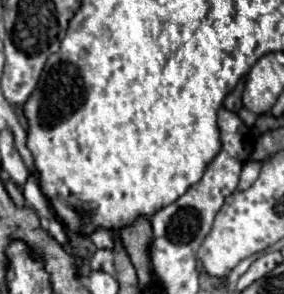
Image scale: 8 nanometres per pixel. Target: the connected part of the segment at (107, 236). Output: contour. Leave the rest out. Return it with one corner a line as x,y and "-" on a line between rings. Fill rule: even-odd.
97,230
97,232
93,232
91,234
91,240
93,240
93,244
97,246
97,248
107,248
107,250
111,250
111,232
109,230

